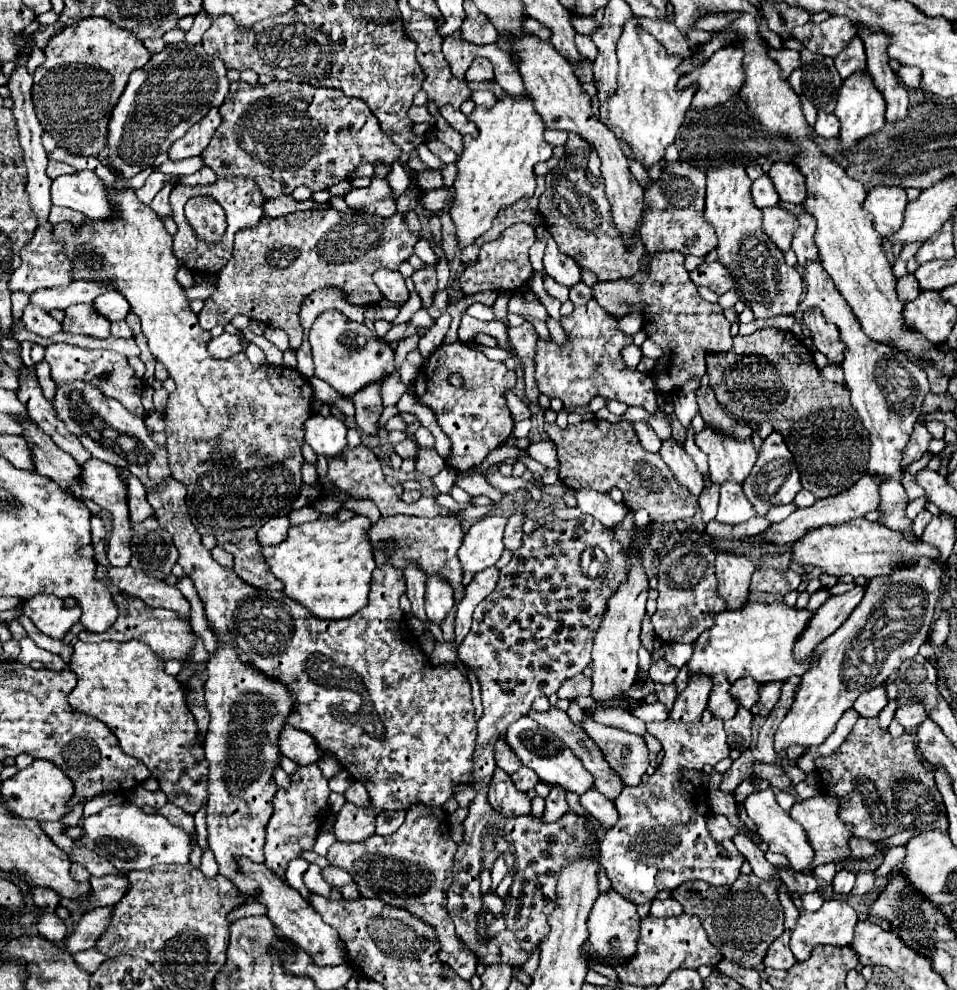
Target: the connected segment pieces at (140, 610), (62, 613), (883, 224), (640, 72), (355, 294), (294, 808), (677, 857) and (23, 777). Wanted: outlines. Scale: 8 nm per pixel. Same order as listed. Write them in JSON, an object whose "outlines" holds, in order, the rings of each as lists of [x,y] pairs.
{"outlines":[[[[115,594],[113,600],[119,606],[119,618],[111,626],[111,630],[107,630],[105,634],[93,634],[93,632],[85,630],[85,632],[79,634],[81,642],[103,642],[103,640],[129,642],[129,640],[139,640],[139,642],[149,644],[151,650],[163,660],[181,660],[181,662],[187,660],[191,648],[195,646],[195,634],[191,630],[189,620],[183,620],[177,612],[171,612],[171,610],[165,610],[165,608],[147,608],[147,604],[143,604],[143,600],[139,600],[137,596]]],[[[39,594],[23,602],[23,614],[47,636],[63,640],[75,622],[79,622],[81,608],[65,608],[63,598],[51,594]]],[[[877,186],[867,194],[863,208],[873,214],[875,230],[881,236],[891,236],[903,224],[903,210],[907,206],[907,194],[903,188]]],[[[633,16],[633,20],[627,20],[627,24],[623,26],[623,34],[619,38],[617,44],[617,56],[619,56],[619,74],[617,74],[617,88],[615,92],[601,104],[601,122],[611,122],[617,128],[623,130],[623,140],[631,146],[635,158],[647,168],[651,164],[657,164],[663,160],[665,156],[665,148],[669,144],[673,144],[677,130],[685,118],[685,112],[691,104],[691,98],[695,94],[695,86],[687,86],[687,88],[679,88],[677,82],[683,76],[677,66],[685,60],[683,56],[673,56],[667,54],[667,50],[663,48],[663,44],[659,40],[655,40],[649,32],[639,30],[639,22]]],[[[335,208],[327,212],[293,212],[279,218],[263,216],[255,228],[245,228],[235,234],[233,258],[227,262],[223,272],[219,272],[215,292],[205,300],[203,310],[199,312],[199,324],[203,330],[213,326],[229,324],[235,314],[259,320],[263,324],[273,324],[289,334],[291,348],[299,348],[303,340],[303,328],[299,322],[301,302],[315,290],[337,288],[343,292],[345,300],[355,306],[371,306],[383,300],[383,294],[373,282],[373,272],[377,268],[399,270],[399,264],[407,262],[413,254],[413,244],[421,240],[421,232],[411,232],[405,224],[403,214],[393,214],[381,218],[377,214],[351,214],[337,212]]],[[[317,764],[299,766],[291,776],[289,788],[277,788],[273,800],[273,814],[267,822],[267,842],[265,842],[265,866],[275,872],[281,880],[285,880],[287,864],[293,858],[299,858],[303,850],[311,850],[315,838],[321,828],[321,818],[329,816],[329,786],[327,778],[321,774]]],[[[713,718],[709,724],[675,724],[673,720],[665,722],[649,722],[647,732],[651,732],[663,744],[663,762],[659,764],[655,774],[645,774],[639,786],[625,786],[621,796],[615,800],[619,810],[619,822],[605,832],[601,840],[601,866],[607,870],[607,876],[613,888],[623,894],[627,900],[635,904],[643,904],[653,900],[659,890],[675,890],[683,882],[703,880],[711,886],[727,886],[737,880],[741,874],[741,864],[745,856],[735,848],[733,840],[715,840],[707,830],[707,814],[709,804],[707,794],[702,786],[693,786],[683,778],[681,768],[687,770],[703,770],[705,764],[717,764],[729,756],[727,736],[723,730],[723,720]]],[[[33,760],[29,768],[19,770],[13,778],[5,780],[1,786],[5,806],[21,818],[35,818],[35,820],[61,820],[69,812],[67,800],[71,800],[73,794],[75,786],[67,778],[67,774],[49,760]]]]}

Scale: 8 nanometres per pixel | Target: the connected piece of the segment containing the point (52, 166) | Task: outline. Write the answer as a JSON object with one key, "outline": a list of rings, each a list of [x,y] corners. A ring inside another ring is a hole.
{"outline":[[[49,160],[49,166],[47,166],[47,174],[55,180],[57,176],[63,176],[63,174],[75,174],[77,170],[71,168],[69,164],[63,164],[63,162],[55,162],[55,160]]]}

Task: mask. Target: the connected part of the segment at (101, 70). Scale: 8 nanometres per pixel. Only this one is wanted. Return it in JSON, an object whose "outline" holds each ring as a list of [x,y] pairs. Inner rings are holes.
{"outline":[[[83,18],[63,28],[45,48],[45,64],[33,80],[33,102],[45,132],[57,136],[57,146],[75,156],[97,156],[107,140],[111,108],[123,94],[133,68],[143,68],[151,52],[131,32],[107,18]]]}

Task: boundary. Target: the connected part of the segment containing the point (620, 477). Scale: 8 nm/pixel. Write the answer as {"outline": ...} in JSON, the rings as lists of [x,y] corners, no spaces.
{"outline":[[[589,420],[579,422],[575,426],[567,426],[561,430],[557,424],[545,422],[547,436],[555,442],[559,454],[559,478],[567,488],[593,488],[597,492],[609,492],[617,486],[623,492],[623,502],[631,512],[647,510],[655,522],[675,522],[679,518],[693,518],[699,510],[699,500],[691,496],[689,508],[689,492],[679,484],[667,464],[659,454],[651,454],[643,450],[639,438],[629,422],[605,422],[605,420]]]}

